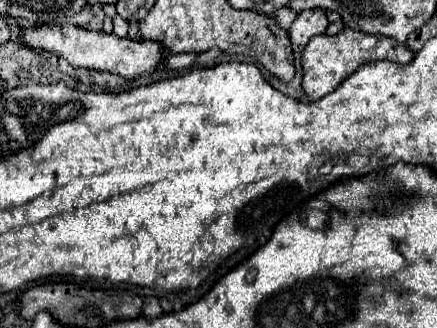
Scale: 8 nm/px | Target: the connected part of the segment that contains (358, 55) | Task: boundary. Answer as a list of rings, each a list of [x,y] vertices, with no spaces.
[[[344,27],[336,35],[316,35],[302,51],[302,89],[310,97],[310,101],[316,101],[328,93],[332,93],[348,75],[352,75],[360,65],[370,61],[396,61],[396,41],[388,39],[384,35],[368,35],[362,31],[352,31],[350,27]]]

